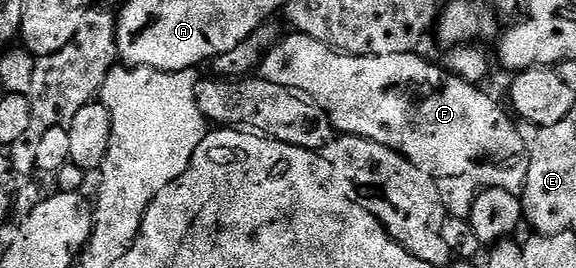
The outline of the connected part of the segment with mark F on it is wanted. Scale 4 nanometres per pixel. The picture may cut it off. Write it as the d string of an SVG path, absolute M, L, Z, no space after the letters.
M292 32L289 35L289 38L288 35L281 37L264 55L258 67L259 77L318 103L332 121L333 131L369 138L386 148L397 150L402 157L410 160L410 164L422 168L422 172L437 180L467 175L473 168L489 160L504 164L519 159L516 157L525 153L526 138L524 142L519 128L512 123L513 115L507 109L504 111L486 91L480 90L484 88L462 80L443 65L435 66L420 54L359 58L332 50L305 34Z

